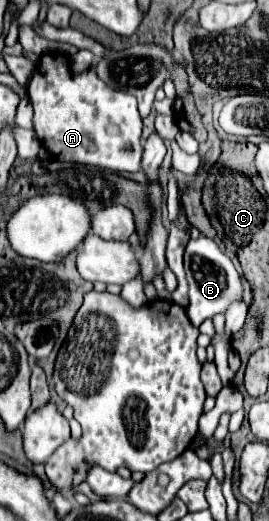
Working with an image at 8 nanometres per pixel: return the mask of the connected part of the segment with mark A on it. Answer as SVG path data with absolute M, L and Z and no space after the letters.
M44 54L28 82L28 98L34 108L34 132L38 140L62 162L100 166L114 172L138 172L142 160L142 120L136 98L108 90L94 70L72 74L60 54Z

